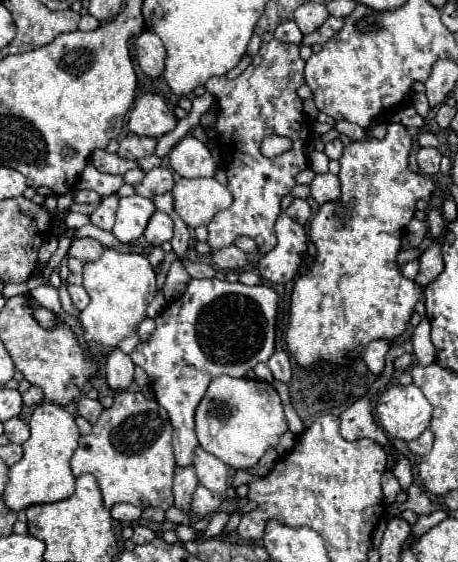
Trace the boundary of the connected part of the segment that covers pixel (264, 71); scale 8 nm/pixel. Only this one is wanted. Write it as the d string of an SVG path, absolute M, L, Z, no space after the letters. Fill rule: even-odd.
M269 41L263 43L259 53L253 57L251 65L237 77L237 79L227 79L227 77L211 77L205 83L205 89L215 95L219 111L217 111L217 123L215 123L215 131L217 131L217 143L221 147L223 153L223 163L225 163L225 171L229 177L229 191L233 193L233 205L229 209L219 211L213 221L209 223L209 245L211 251L219 251L223 247L233 245L233 241L239 235L247 235L251 239L255 239L257 249L261 255L269 253L275 245L275 221L281 213L281 199L283 195L291 193L291 189L297 185L295 183L295 175L303 169L307 169L307 153L305 153L305 145L311 139L311 129L305 121L303 115L303 101L297 97L297 89L301 85L305 85L305 77L303 77L303 67L305 61L299 55L299 47L297 45L289 45L283 41ZM269 135L279 135L279 137L289 137L293 139L293 147L273 159L267 159L261 153L261 141Z

